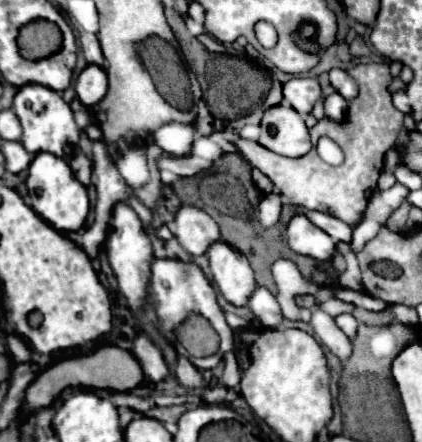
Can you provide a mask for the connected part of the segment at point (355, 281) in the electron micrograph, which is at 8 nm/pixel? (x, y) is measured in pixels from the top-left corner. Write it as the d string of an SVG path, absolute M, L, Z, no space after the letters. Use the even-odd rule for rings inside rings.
M351 248L347 250L345 260L347 260L347 270L341 274L339 284L341 284L343 288L363 290L363 284L361 284L361 272L359 272L359 266L357 266L357 258L355 258L355 254L353 254Z

